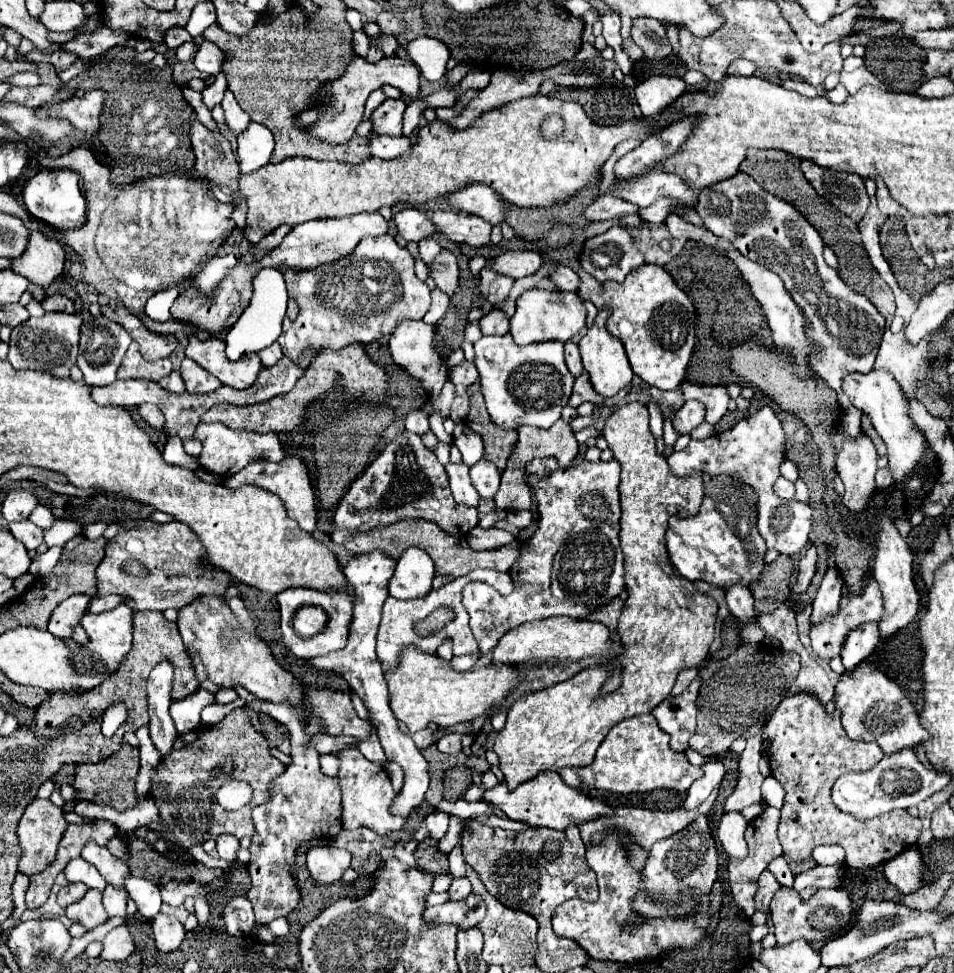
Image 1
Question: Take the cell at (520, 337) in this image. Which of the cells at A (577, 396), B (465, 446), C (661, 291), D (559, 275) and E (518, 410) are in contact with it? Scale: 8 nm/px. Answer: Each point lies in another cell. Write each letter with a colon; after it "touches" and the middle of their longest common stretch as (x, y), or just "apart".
A: apart
B: apart
C: touches (579, 296)
D: touches (567, 291)
E: touches (533, 343)

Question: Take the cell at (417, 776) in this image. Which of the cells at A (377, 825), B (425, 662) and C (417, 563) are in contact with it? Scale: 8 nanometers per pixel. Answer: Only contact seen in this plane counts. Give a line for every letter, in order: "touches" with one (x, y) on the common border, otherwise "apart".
A: touches (392, 813)
B: touches (389, 700)
C: touches (390, 578)

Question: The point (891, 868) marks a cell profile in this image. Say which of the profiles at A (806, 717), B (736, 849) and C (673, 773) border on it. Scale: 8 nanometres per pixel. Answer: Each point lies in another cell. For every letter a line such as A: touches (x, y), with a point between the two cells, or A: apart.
A: touches (898, 853)
B: apart
C: apart

